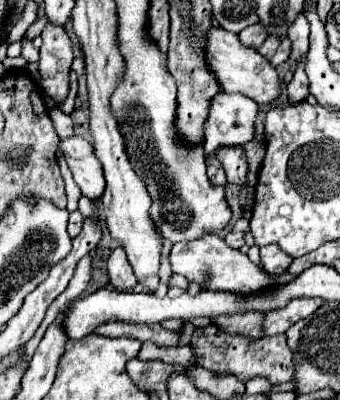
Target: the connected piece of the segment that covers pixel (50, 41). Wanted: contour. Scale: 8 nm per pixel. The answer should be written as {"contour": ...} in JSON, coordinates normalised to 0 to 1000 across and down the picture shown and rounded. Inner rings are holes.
{"contour":[[[135,55],[118,115],[118,215],[159,250],[188,250],[200,235],[200,185],[212,165],[212,110],[188,65]]]}

